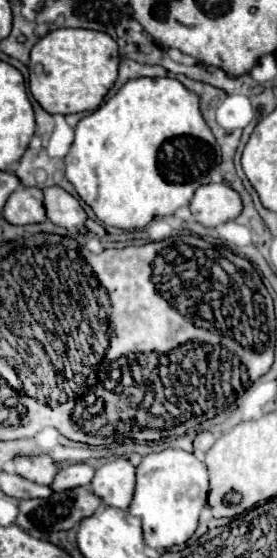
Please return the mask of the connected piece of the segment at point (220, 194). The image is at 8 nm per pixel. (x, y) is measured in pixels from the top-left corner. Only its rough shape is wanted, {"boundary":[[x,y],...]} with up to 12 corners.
{"boundary":[[225,183],[197,187],[189,209],[217,227],[241,213],[241,197]]}

